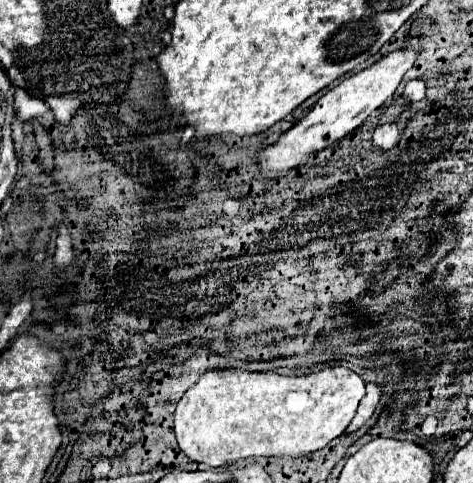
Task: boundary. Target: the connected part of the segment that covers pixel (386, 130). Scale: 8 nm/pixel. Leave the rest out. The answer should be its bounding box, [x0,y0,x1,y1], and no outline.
[373,123,399,149]

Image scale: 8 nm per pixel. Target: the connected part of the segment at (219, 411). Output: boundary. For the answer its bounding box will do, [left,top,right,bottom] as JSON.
[175,367,365,467]

